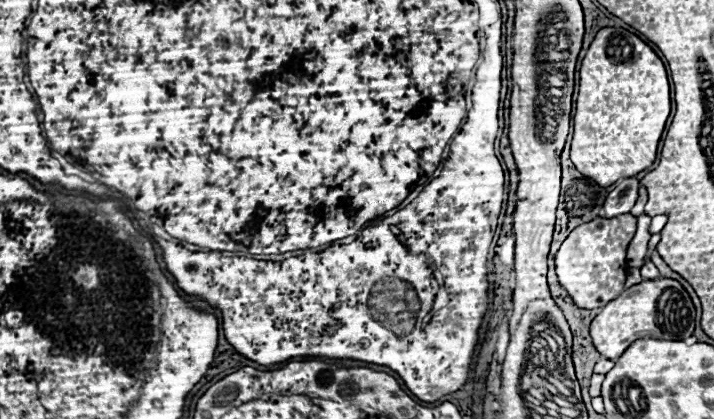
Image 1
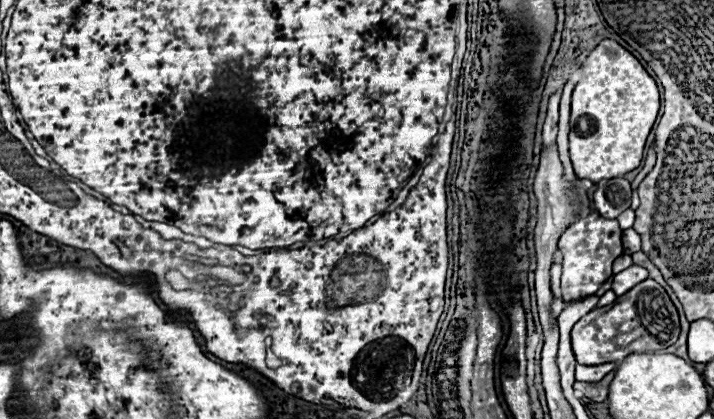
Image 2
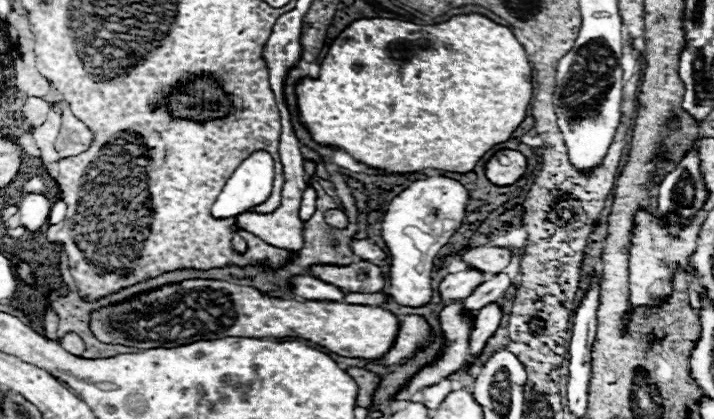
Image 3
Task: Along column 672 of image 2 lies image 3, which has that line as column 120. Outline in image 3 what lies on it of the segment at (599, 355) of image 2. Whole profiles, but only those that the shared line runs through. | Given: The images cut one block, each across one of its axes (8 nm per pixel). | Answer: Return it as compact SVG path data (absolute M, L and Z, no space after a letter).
M184 280L140 296L132 302L106 306L92 314L92 332L100 342L124 344L140 350L174 348L192 340L216 340L224 336L250 338L304 338L346 358L378 360L394 346L398 316L380 306L346 302L280 300L262 296L256 288L222 280Z

